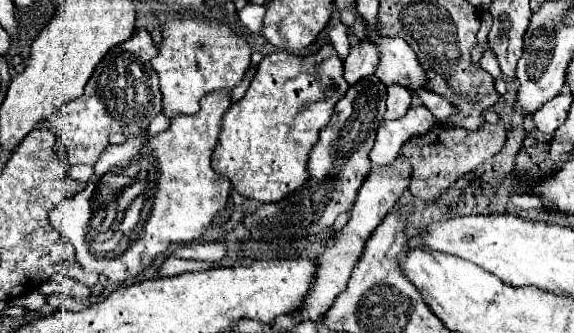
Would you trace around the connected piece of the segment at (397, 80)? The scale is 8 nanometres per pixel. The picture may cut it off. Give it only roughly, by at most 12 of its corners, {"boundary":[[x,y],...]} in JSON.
{"boundary":[[365,32],[379,50],[375,76],[411,90],[425,86],[425,70],[401,38]]}

